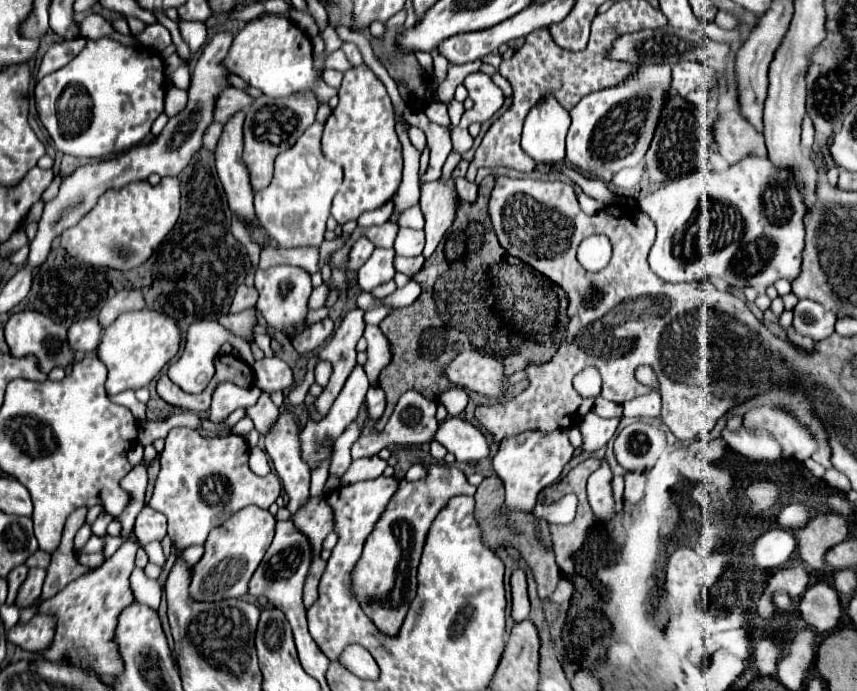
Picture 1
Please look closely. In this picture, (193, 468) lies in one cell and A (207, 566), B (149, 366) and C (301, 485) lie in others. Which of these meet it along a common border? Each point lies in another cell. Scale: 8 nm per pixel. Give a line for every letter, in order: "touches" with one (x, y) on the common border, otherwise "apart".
A: touches (231, 515)
B: apart
C: touches (280, 482)

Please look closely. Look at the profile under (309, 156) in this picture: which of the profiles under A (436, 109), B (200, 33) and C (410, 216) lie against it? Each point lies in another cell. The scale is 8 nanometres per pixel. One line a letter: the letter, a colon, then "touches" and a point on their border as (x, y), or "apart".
A: apart
B: apart
C: apart

